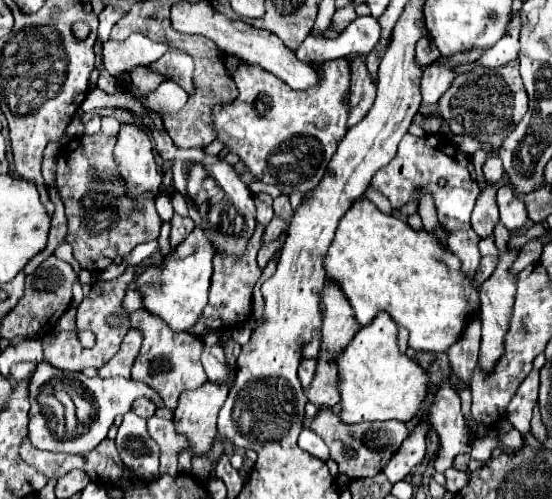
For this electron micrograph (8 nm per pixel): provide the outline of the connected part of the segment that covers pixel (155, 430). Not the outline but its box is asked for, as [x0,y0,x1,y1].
[148,416,190,476]

